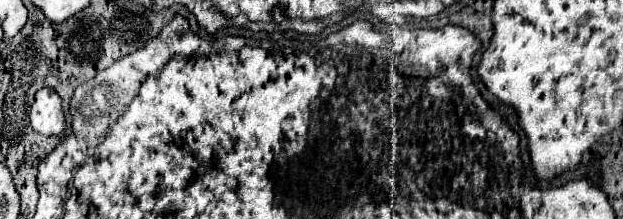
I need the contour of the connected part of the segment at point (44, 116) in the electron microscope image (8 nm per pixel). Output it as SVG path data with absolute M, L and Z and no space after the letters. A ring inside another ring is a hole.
M42 87L36 93L36 101L30 109L32 127L42 135L60 135L66 127L66 115L62 111L62 97L50 89Z

